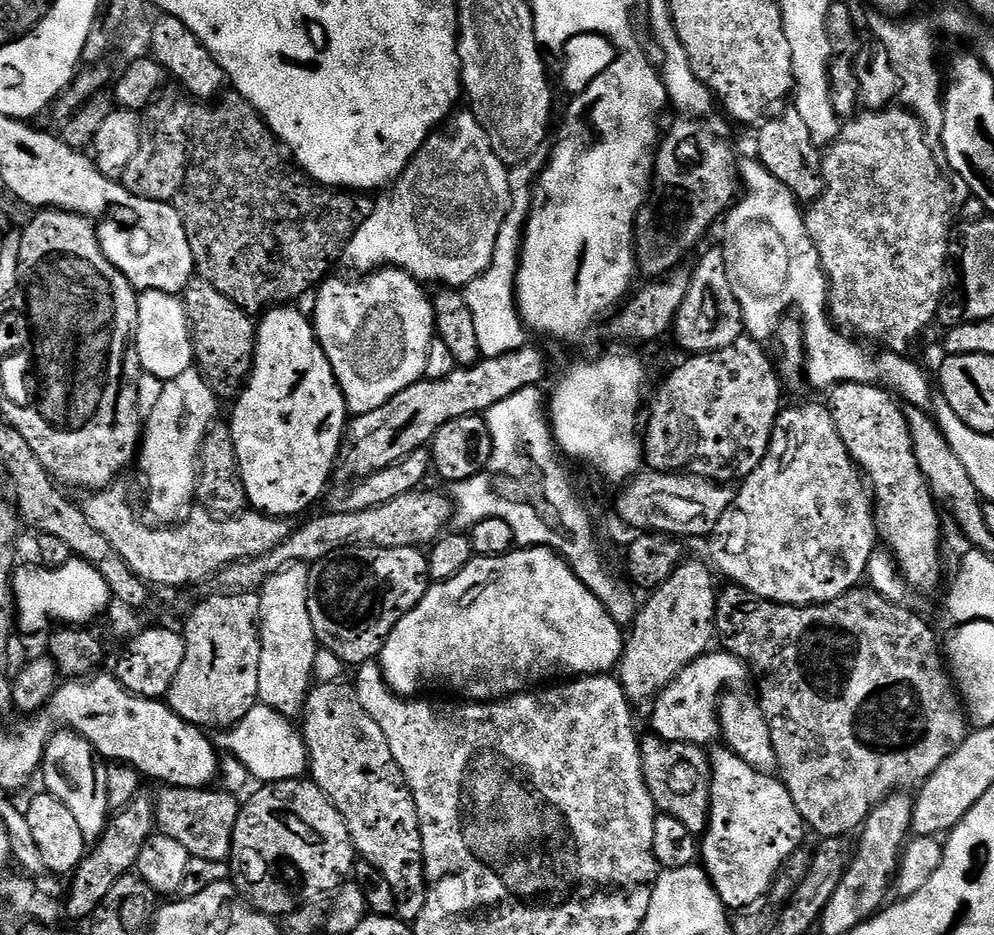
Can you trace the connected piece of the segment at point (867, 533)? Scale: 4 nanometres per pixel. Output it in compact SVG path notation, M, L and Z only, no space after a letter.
M823 403L820 404L804 404L801 408L785 407L781 411L772 431L772 441L766 450L766 458L762 458L759 466L749 476L745 476L739 487L735 489L732 505L726 510L726 514L722 514L722 518L718 518L718 526L714 526L712 535L706 540L708 552L712 555L713 561L711 560L711 563L721 577L723 577L722 575L729 576L732 579L729 581L733 585L750 590L762 598L773 600L779 604L825 604L846 594L865 579L872 553L878 548L874 500L866 487L865 477L838 434L836 423L832 417L832 409Z

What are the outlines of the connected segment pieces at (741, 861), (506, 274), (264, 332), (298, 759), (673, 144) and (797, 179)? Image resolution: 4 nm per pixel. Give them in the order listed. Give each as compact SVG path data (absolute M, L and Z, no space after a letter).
M727 746L719 747L710 752L712 797L700 856L724 907L748 910L763 901L786 858L805 843L806 825L783 779L759 772Z
M544 145L528 156L520 164L513 165L508 172L511 192L511 210L503 219L498 239L495 242L494 258L490 266L479 276L466 284L463 294L474 317L481 355L488 359L510 353L527 343L528 332L516 306L516 274L520 260L520 246L523 243L523 230L534 204L534 185L539 175L546 169L551 157L551 147Z
M276 306L259 317L256 330L256 353L253 354L252 362L252 375L248 377L244 387L240 389L234 401L234 407L236 409L232 412L230 427L236 453L238 454L238 466L242 474L242 482L246 486L249 505L255 511L263 512L266 516L278 516L281 518L293 518L292 516L298 515L299 512L306 511L323 494L324 487L328 484L328 479L330 481L333 479L336 459L340 456L340 443L344 437L344 429L348 427L350 413L348 404L344 401L342 390L336 381L334 370L318 342L313 321L309 317L307 320L296 309L296 306Z
M257 703L250 713L229 729L219 731L214 743L219 751L228 753L243 762L249 775L260 784L301 779L308 769L308 748L301 731L289 717Z
M676 118L654 153L650 195L636 216L634 233L636 267L648 278L663 278L677 271L680 263L701 247L712 223L737 199L738 156L704 124L696 118Z
M788 110L781 116L773 115L759 125L756 136L756 152L760 163L770 170L782 186L786 186L801 202L811 202L824 193L824 161L821 149L810 134L810 126L802 122L802 114Z

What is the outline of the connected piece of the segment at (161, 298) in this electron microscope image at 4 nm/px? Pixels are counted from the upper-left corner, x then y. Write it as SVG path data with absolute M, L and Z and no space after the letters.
M162 290L141 291L138 296L138 326L134 341L140 367L145 373L162 381L178 378L193 367L192 326L185 301L179 295Z

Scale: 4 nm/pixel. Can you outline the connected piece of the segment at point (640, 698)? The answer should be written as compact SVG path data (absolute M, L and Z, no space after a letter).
M692 558L685 559L683 564L680 564L675 570L674 574L670 574L670 578L666 578L666 582L662 582L662 586L658 586L647 597L648 601L643 601L642 607L636 613L636 619L632 621L630 625L630 631L627 633L624 642L624 652L620 655L620 663L618 665L618 679L620 685L624 688L624 693L628 695L629 701L633 705L639 706L639 704L647 705L649 702L656 699L660 695L660 691L671 681L676 679L676 675L683 668L693 664L699 656L705 655L713 647L712 639L717 639L718 633L716 631L716 598L718 595L718 583L716 584L717 577L714 575L713 569L709 567L707 563L703 564L700 560L692 560Z

